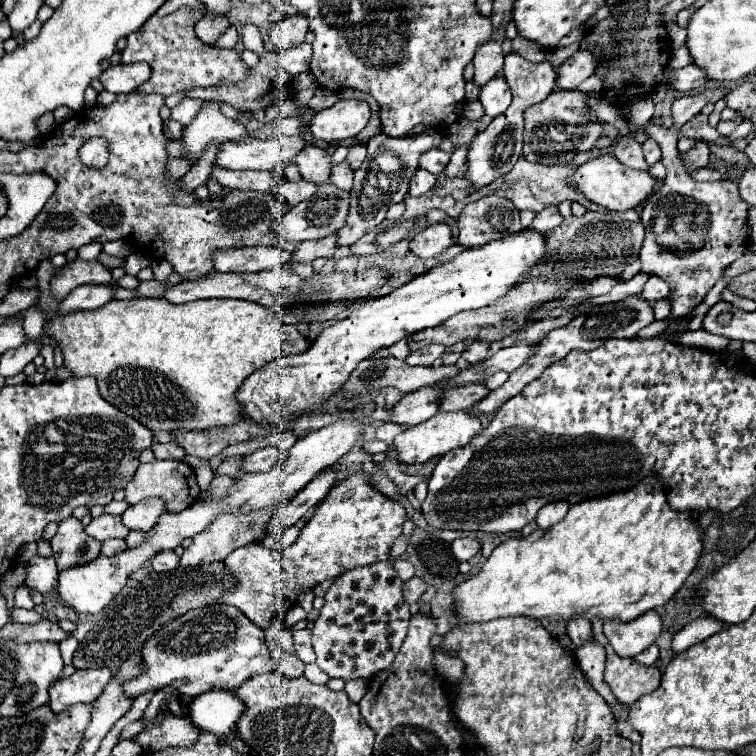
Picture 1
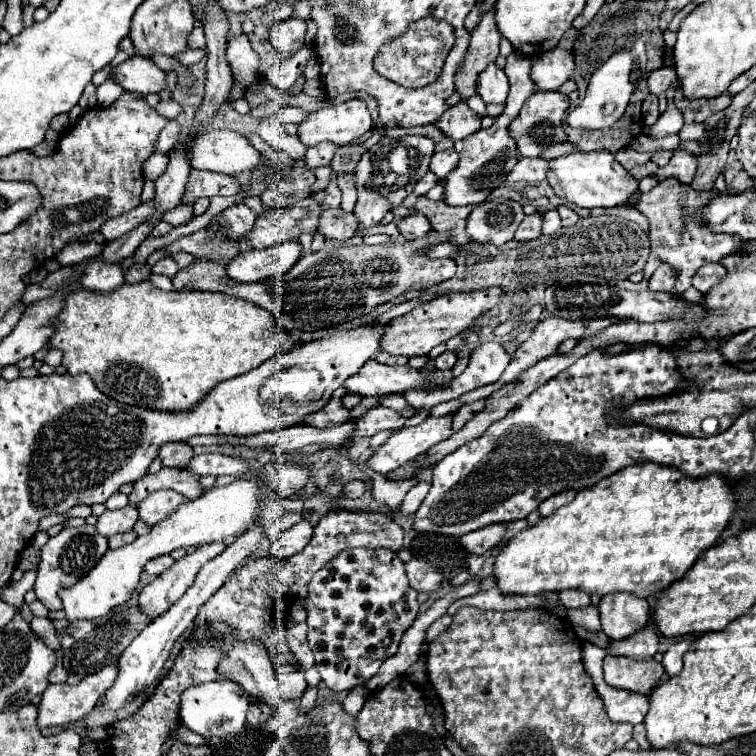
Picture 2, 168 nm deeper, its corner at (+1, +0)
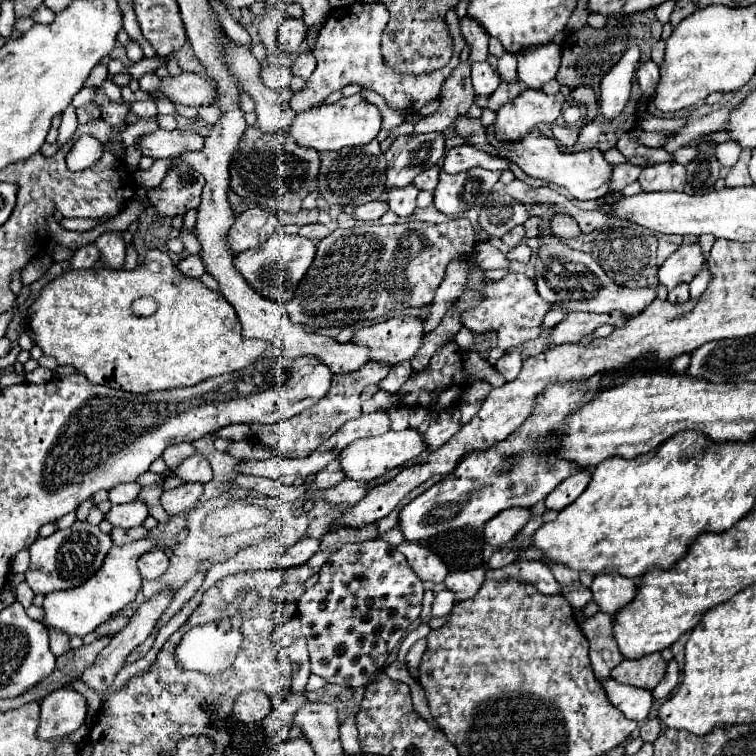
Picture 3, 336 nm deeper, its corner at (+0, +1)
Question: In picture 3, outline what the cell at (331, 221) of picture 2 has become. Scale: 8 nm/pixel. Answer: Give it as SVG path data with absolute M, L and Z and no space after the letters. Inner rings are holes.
M377 199L377 201L371 201L367 205L361 205L361 207L355 207L355 213L353 217L357 221L379 221L379 217L387 211L387 201L385 199Z

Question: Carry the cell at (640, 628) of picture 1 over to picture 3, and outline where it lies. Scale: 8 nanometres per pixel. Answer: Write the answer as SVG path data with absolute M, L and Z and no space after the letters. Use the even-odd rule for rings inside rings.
M603 573L593 577L591 591L599 609L603 613L615 615L621 607L631 603L631 599L637 593L637 585L633 579L623 579L615 573Z

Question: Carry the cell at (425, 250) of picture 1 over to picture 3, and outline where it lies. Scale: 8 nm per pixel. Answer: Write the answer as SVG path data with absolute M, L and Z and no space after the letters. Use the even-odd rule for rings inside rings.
M411 183L403 189L391 189L387 191L387 201L389 201L389 209L395 211L401 219L411 219L411 213L415 211L415 197L417 197L419 189Z

